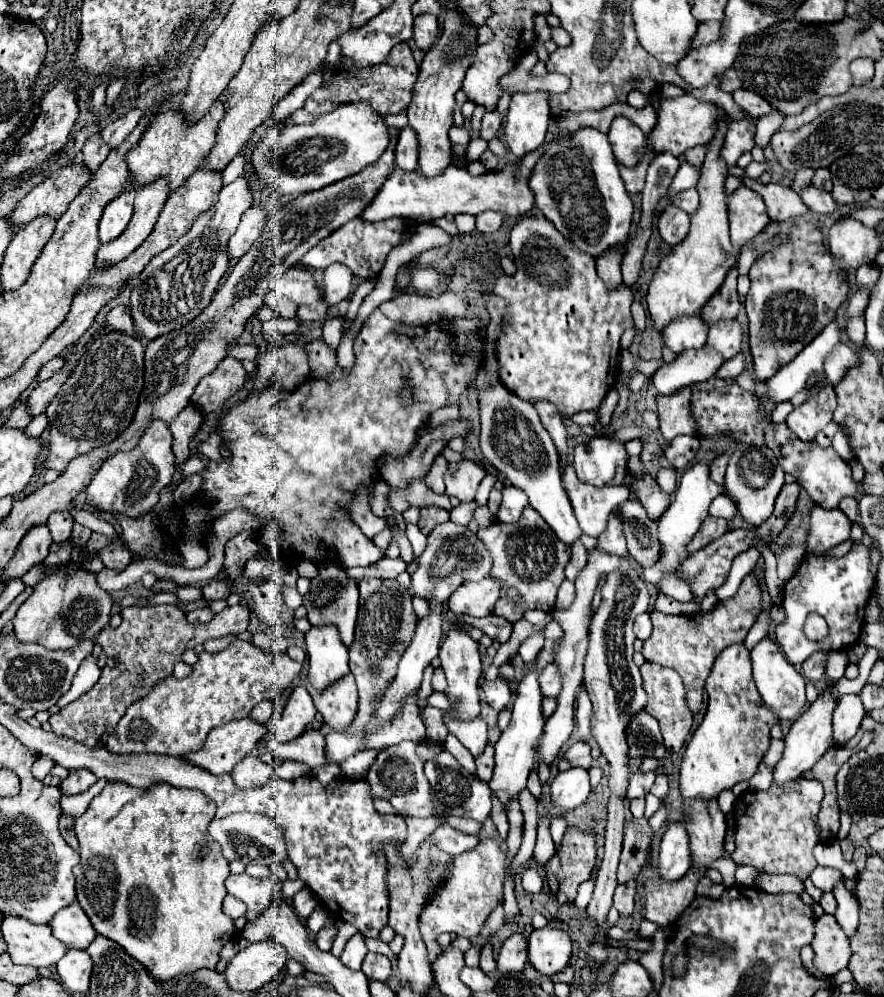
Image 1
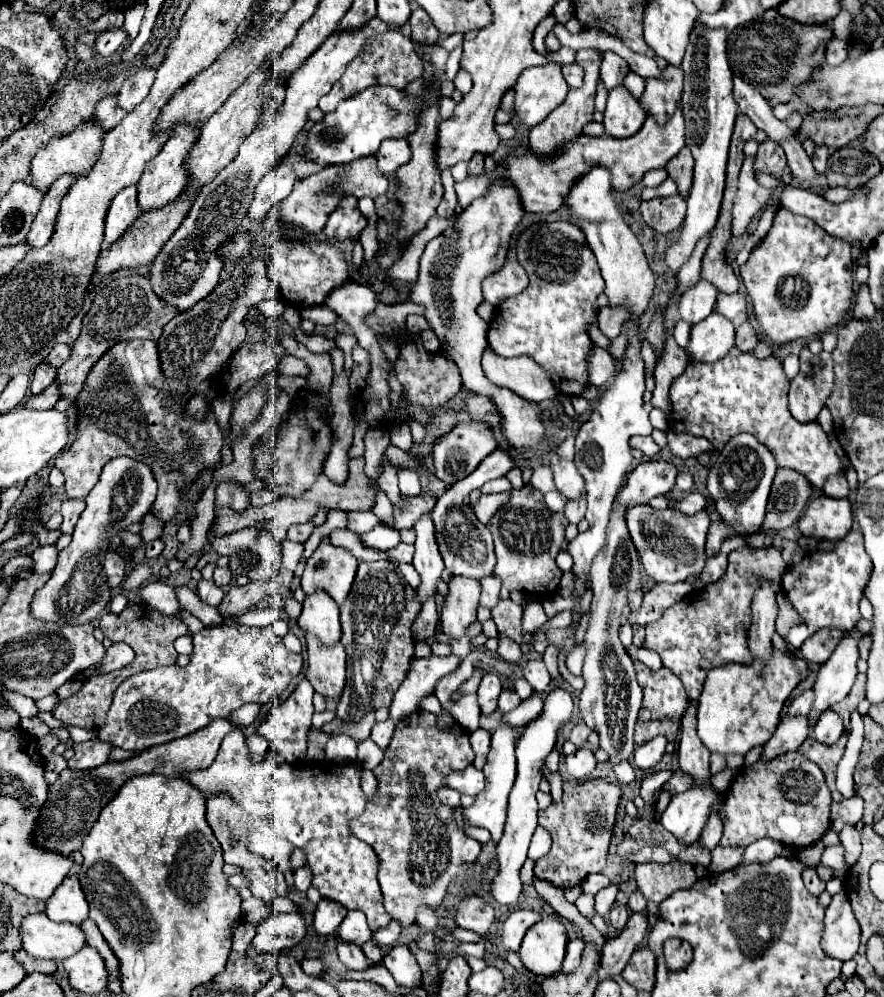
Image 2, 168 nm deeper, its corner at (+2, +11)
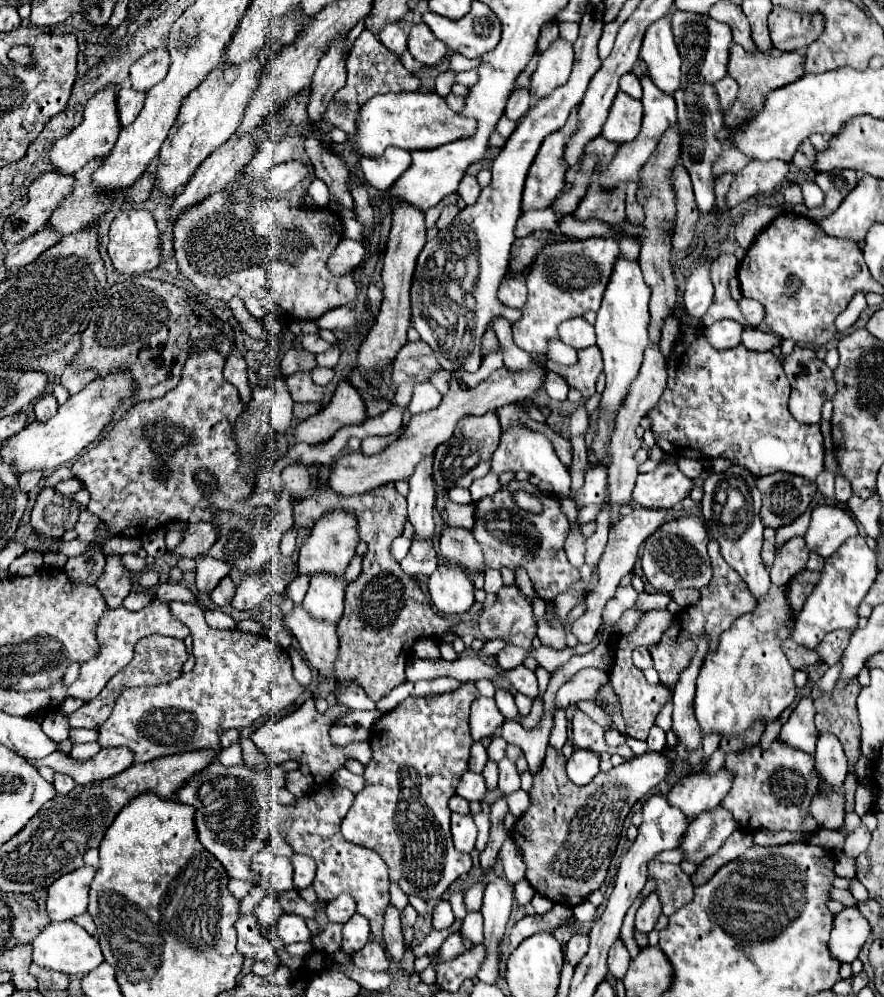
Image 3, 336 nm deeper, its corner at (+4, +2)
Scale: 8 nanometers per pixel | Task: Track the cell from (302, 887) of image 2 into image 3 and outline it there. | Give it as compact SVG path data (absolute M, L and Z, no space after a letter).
M294 853L290 857L290 861L292 861L292 867L294 867L294 885L296 885L296 889L304 889L304 887L312 885L312 879L316 875L314 859L310 859L308 855Z

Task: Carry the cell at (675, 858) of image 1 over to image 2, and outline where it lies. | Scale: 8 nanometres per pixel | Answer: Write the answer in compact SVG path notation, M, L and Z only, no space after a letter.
M714 788L712 794L708 794L708 790L686 790L682 794L674 794L660 818L660 824L672 832L682 846L690 846L698 840L712 802L716 802Z

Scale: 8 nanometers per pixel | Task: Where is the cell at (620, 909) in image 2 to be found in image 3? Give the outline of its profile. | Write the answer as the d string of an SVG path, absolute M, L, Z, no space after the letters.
M618 939L618 943L614 943L614 947L610 947L610 953L608 953L608 973L616 981L624 979L624 975L628 971L628 963L630 963L630 955L628 955L624 943Z

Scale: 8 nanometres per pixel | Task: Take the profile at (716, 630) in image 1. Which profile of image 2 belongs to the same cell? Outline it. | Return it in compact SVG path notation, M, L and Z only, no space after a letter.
M738 548L728 554L728 570L718 582L694 590L688 600L670 606L660 620L646 626L644 646L660 654L662 664L682 680L690 700L700 696L708 670L724 662L752 662L746 646L746 630L752 624L752 596L762 578L778 580L784 570L786 562L778 548Z

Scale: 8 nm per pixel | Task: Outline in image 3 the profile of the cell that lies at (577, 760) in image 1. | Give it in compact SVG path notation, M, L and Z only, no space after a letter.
M580 709L572 717L572 743L578 749L590 749L594 753L608 752L611 755L618 754L624 759L630 759L634 752L627 745L609 747L604 743L604 729L598 727L586 713Z

